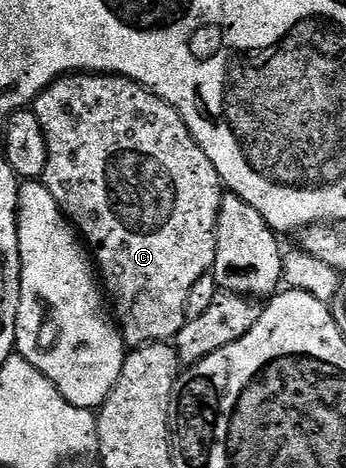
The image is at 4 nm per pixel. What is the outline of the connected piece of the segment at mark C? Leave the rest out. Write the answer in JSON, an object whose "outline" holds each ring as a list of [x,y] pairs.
{"outline":[[[83,72],[58,78],[32,103],[32,109],[40,120],[40,128],[44,128],[44,140],[48,144],[48,164],[40,181],[48,188],[48,192],[52,192],[52,200],[56,200],[62,215],[68,219],[71,226],[84,239],[85,245],[92,251],[101,285],[112,303],[112,314],[116,319],[116,325],[122,331],[123,342],[130,348],[143,346],[146,342],[170,342],[188,320],[186,317],[188,291],[196,285],[196,280],[200,280],[200,276],[209,274],[214,269],[218,251],[216,228],[224,187],[222,177],[216,172],[212,160],[204,156],[200,144],[190,135],[190,130],[184,124],[182,117],[163,98],[158,98],[139,82],[134,82],[131,78],[119,78],[117,74]]]}

